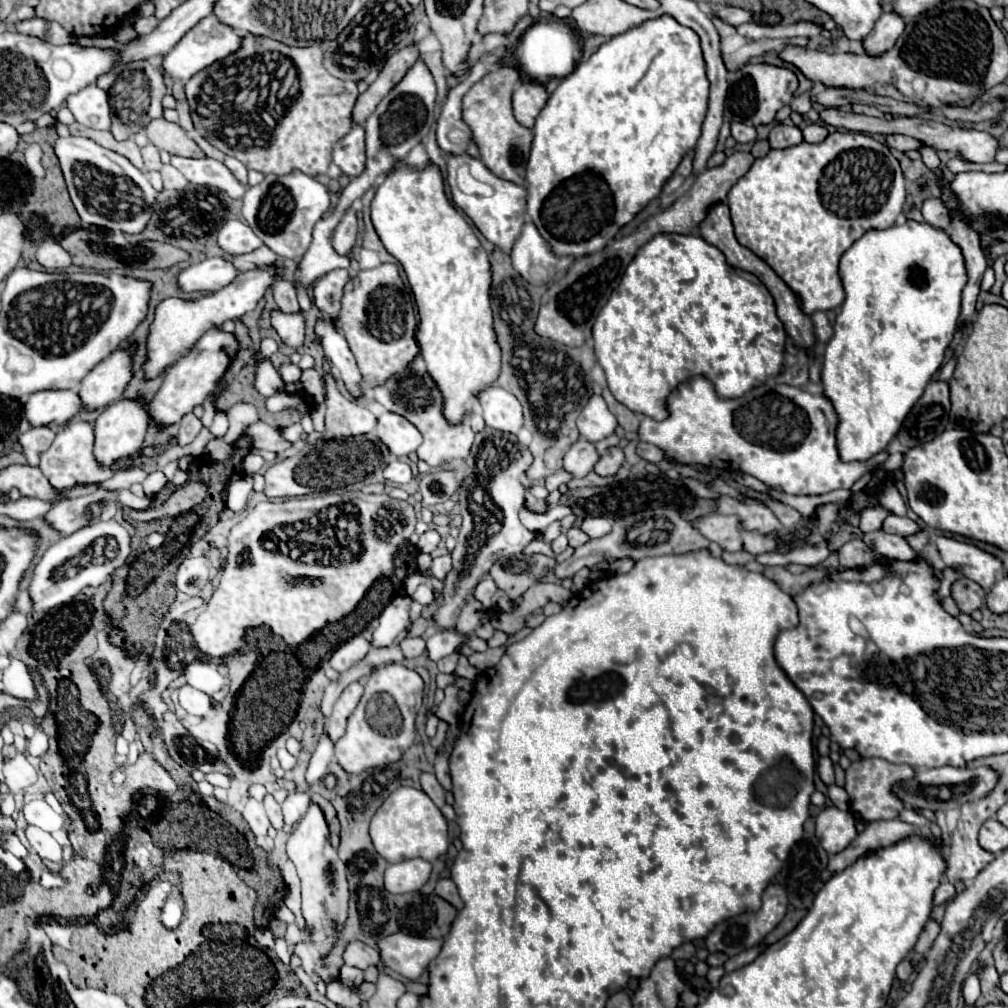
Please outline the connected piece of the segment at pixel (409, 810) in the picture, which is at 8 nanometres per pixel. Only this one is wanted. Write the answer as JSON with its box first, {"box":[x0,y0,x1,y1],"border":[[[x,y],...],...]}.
{"box":[369,788,449,862],"border":[[[417,788],[393,790],[371,818],[369,836],[377,854],[387,858],[387,862],[403,862],[411,858],[423,858],[433,862],[443,856],[449,846],[447,820],[443,818],[441,810],[433,804],[433,800]]]}

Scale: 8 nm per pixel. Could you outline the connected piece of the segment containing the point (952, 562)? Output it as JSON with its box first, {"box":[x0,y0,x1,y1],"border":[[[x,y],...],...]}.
{"box":[935,536,1001,590],"border":[[[939,536],[935,544],[945,566],[957,570],[959,574],[977,582],[985,590],[989,590],[995,584],[1001,572],[1001,562],[995,556],[987,554],[985,550],[973,544],[959,542],[959,540],[945,538],[945,536]]]}

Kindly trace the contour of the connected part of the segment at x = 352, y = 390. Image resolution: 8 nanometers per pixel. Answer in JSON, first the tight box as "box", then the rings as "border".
{"box":[315,320,365,400],"border":[[[321,320],[315,326],[319,344],[325,352],[325,356],[331,360],[333,366],[333,374],[339,382],[343,382],[345,390],[355,398],[361,400],[365,398],[365,388],[363,388],[363,376],[357,368],[355,356],[347,346],[347,340],[343,338],[343,334],[337,330],[337,326],[333,322]]]}

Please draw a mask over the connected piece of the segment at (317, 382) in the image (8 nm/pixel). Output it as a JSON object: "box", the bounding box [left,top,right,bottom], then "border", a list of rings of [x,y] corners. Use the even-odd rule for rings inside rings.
{"box":[301,370,323,404],"border":[[[305,370],[301,376],[301,382],[305,386],[305,392],[311,400],[315,400],[317,404],[323,400],[323,384],[321,384],[321,376],[315,370]]]}

